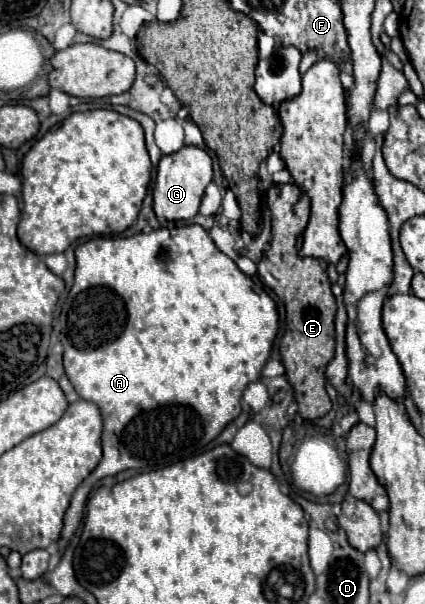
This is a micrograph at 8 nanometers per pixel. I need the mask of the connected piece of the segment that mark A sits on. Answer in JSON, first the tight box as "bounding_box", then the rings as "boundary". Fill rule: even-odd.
{"bounding_box":[58,224,278,552],"boundary":[[[198,224],[178,226],[172,232],[168,228],[158,228],[158,230],[152,230],[150,234],[140,232],[140,234],[128,236],[128,238],[124,238],[124,236],[116,236],[116,238],[98,236],[98,238],[92,238],[92,240],[80,244],[76,248],[74,286],[70,288],[70,292],[64,300],[64,312],[66,312],[66,322],[68,322],[66,332],[60,334],[60,342],[64,346],[64,370],[66,370],[68,380],[76,388],[78,396],[88,402],[94,402],[102,412],[102,420],[104,420],[102,450],[104,450],[104,456],[102,456],[100,464],[94,468],[94,472],[78,486],[78,490],[72,496],[70,508],[64,516],[64,528],[60,534],[62,538],[58,540],[60,552],[66,550],[70,538],[74,536],[78,524],[82,522],[86,498],[98,480],[102,480],[106,476],[114,476],[114,474],[128,470],[128,468],[164,468],[164,466],[170,466],[172,462],[180,462],[190,456],[196,456],[198,450],[202,450],[208,442],[212,442],[228,422],[232,422],[236,416],[240,416],[242,392],[246,390],[246,386],[250,382],[260,380],[260,372],[262,372],[266,360],[270,358],[270,350],[272,350],[272,344],[274,344],[274,338],[278,332],[278,312],[276,312],[274,300],[266,294],[264,288],[256,286],[250,276],[242,274],[240,268],[226,254],[222,254],[216,248],[216,244],[208,236],[208,232]]]}

